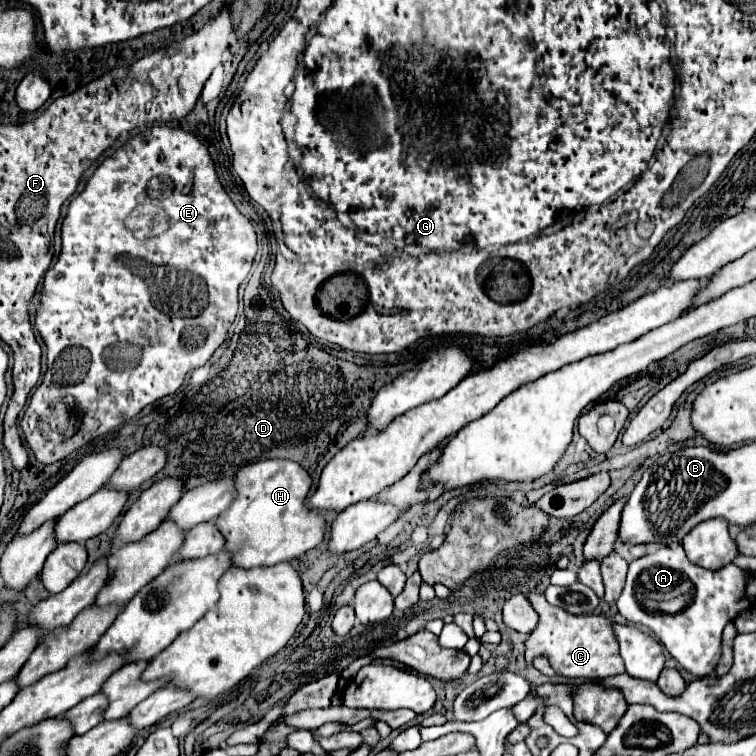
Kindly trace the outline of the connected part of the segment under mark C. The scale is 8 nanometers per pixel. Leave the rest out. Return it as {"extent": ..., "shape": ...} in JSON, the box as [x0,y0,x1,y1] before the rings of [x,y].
{"extent":[525,592,625,678],"shape":[[[529,592],[529,602],[539,614],[539,624],[535,632],[525,640],[527,664],[533,664],[535,658],[545,656],[551,668],[567,678],[605,678],[611,674],[625,672],[609,618],[595,614],[573,616],[563,608],[549,604],[545,596],[537,592]]]}

